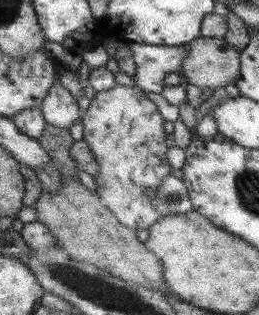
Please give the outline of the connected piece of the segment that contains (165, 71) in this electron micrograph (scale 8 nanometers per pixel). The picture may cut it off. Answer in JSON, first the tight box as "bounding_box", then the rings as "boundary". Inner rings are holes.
{"bounding_box":[117,41,187,93],"boundary":[[[117,41],[118,46],[127,45],[137,64],[137,71],[132,76],[135,85],[143,91],[162,93],[169,74],[179,72],[187,57],[187,46],[154,46],[135,42]]]}

